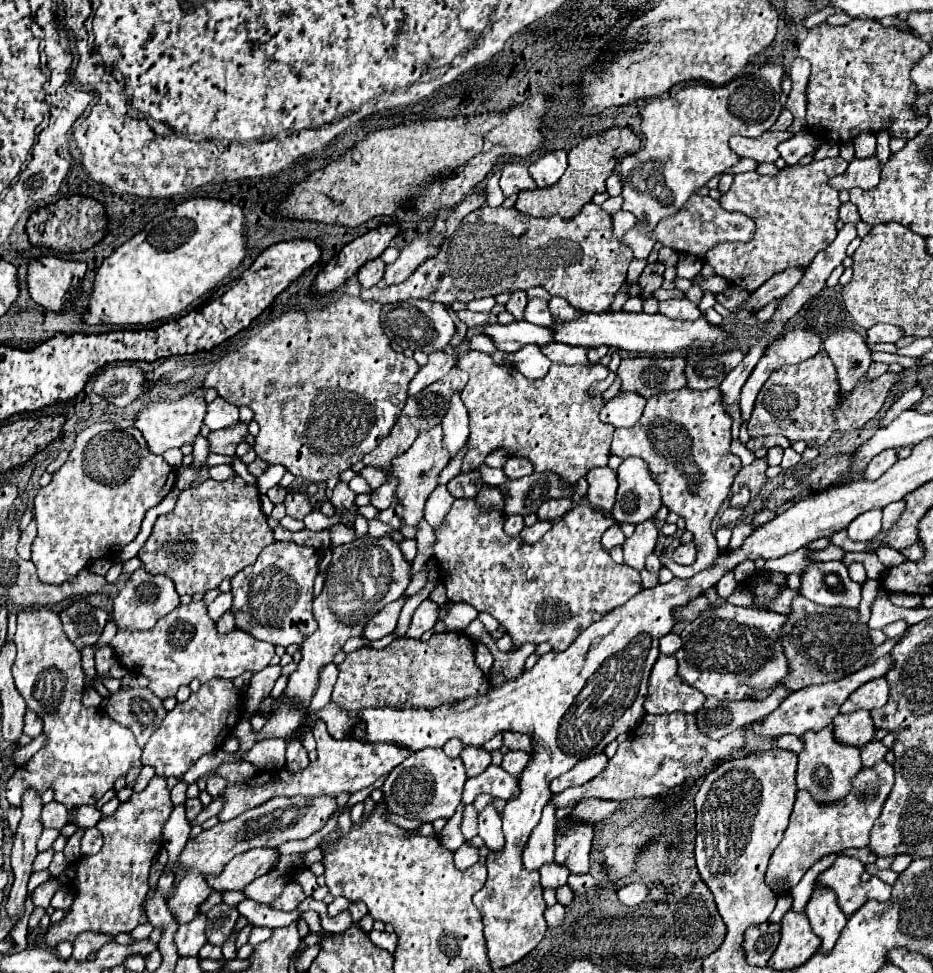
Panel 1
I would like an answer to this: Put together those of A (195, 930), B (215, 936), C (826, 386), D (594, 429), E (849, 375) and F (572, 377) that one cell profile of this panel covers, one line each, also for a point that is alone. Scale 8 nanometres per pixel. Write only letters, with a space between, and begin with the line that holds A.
A
B
C
D F
E

